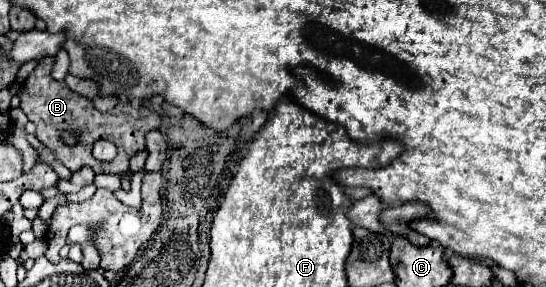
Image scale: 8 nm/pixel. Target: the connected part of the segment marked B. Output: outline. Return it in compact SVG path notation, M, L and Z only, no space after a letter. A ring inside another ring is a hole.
M55 57L51 59L43 59L43 63L39 63L35 67L35 71L29 75L29 83L25 81L23 89L19 91L19 99L21 99L21 109L25 111L25 115L29 117L29 121L33 121L37 125L37 139L49 147L57 159L71 171L77 171L77 163L79 169L89 165L95 173L121 173L129 169L129 159L145 149L145 135L153 129L161 127L161 115L147 109L147 107L133 107L129 103L117 103L111 111L101 113L99 109L95 109L93 101L71 91L67 87L65 81L55 81L51 77L51 69L53 69ZM63 131L71 131L77 133L77 143L75 145L67 145L61 139ZM99 139L107 139L111 143L117 145L117 157L111 163L103 163L97 161L91 155L93 143Z

